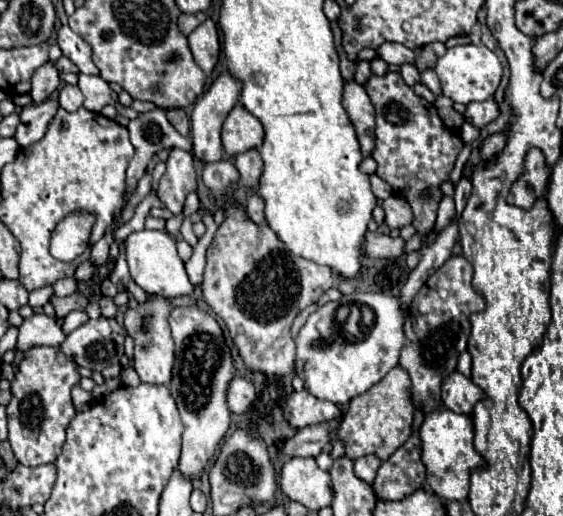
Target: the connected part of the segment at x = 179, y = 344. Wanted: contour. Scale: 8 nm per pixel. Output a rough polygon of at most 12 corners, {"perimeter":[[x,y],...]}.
{"perimeter":[[176,308],[178,468],[198,480],[228,432],[236,368],[222,328]]}

